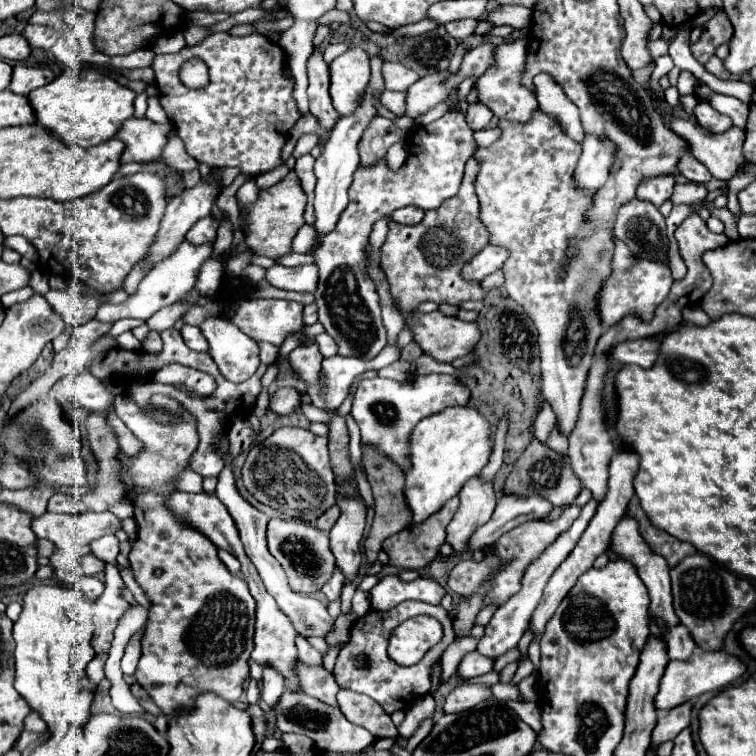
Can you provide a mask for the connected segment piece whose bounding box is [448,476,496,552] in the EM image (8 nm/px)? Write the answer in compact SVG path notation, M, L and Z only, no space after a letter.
M472 476L460 490L460 506L448 524L448 542L456 552L466 550L466 540L470 534L490 520L496 508L496 492L492 488L492 480L482 480L480 476Z

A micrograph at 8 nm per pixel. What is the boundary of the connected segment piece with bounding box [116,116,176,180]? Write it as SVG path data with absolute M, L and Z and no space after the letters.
M130 118L126 124L122 124L122 132L116 138L122 138L126 144L126 150L122 154L122 162L140 162L140 164L152 164L154 174L162 180L168 178L170 172L174 172L170 166L160 162L162 150L166 142L176 134L174 124L158 124L148 118Z

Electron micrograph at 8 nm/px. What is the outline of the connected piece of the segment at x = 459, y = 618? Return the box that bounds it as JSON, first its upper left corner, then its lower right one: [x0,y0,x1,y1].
[454,592,482,638]

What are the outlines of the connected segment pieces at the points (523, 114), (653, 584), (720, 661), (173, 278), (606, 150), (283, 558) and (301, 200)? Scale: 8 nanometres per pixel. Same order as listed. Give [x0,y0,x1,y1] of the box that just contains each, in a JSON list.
[[474,38,538,120],[610,516,678,628],[654,652,746,710],[96,242,212,322],[574,134,616,192],[268,518,336,594],[244,172,306,260]]

